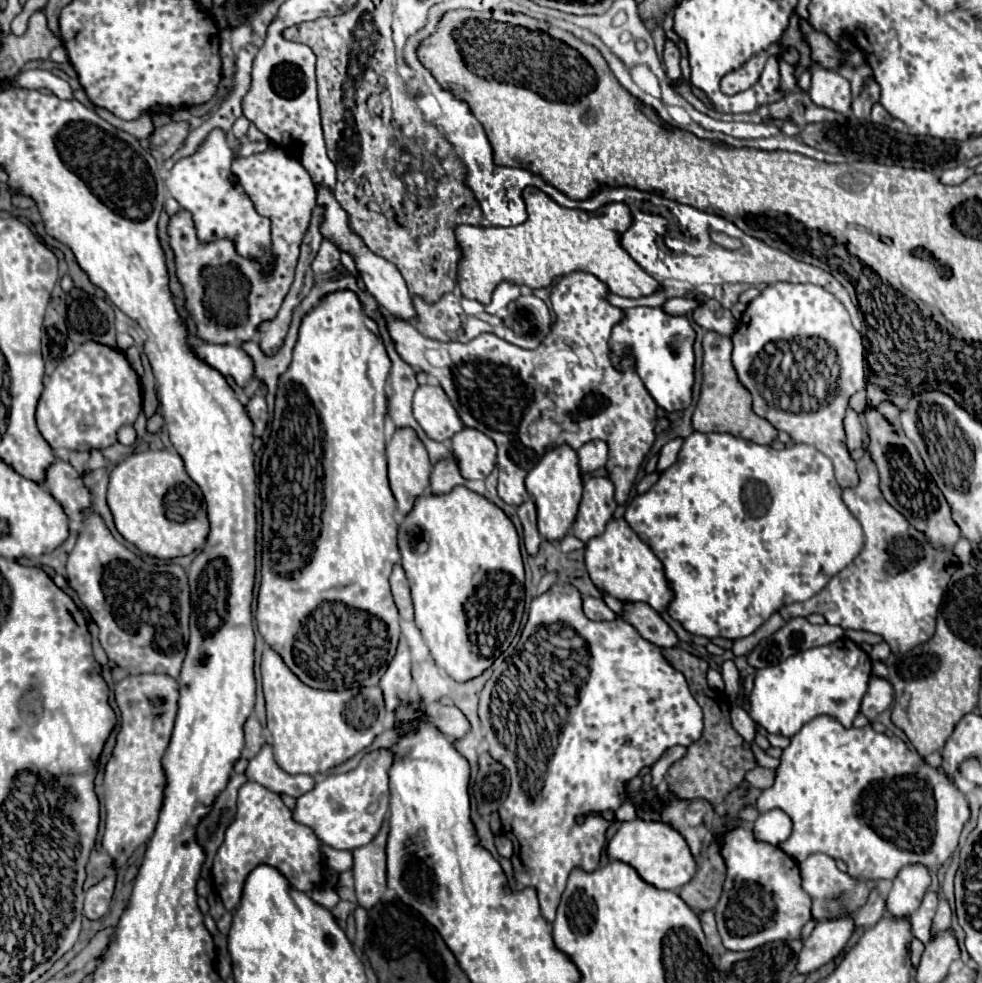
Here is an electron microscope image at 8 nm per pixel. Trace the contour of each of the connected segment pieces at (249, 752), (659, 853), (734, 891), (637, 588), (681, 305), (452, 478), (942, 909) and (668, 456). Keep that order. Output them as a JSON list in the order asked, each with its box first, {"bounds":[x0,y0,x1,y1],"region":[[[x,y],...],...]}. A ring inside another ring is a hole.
[{"bounds":[242,717,264,759],"region":[[[248,717],[246,723],[244,723],[244,739],[246,739],[246,745],[242,749],[244,759],[252,759],[260,751],[260,745],[264,745],[264,739],[262,739],[260,731],[262,731],[262,727],[260,727],[258,719]]]},{"bounds":[608,819,696,891],"region":[[[634,819],[622,823],[622,827],[608,843],[608,857],[632,865],[646,883],[658,889],[676,891],[684,883],[690,883],[696,873],[696,861],[688,849],[686,839],[674,827],[662,821]]]},{"bounds":[714,827,810,951],"region":[[[736,827],[724,835],[720,855],[726,863],[726,883],[720,901],[714,907],[714,913],[722,945],[730,951],[748,951],[770,941],[796,939],[800,935],[800,929],[810,921],[810,897],[800,885],[798,863],[792,861],[792,857],[788,857],[780,847],[758,841],[754,837],[754,831],[746,827]]]},{"bounds":[584,519,672,611],"region":[[[610,519],[606,531],[586,543],[584,563],[592,583],[620,601],[644,601],[656,611],[666,611],[668,601],[672,599],[660,559],[624,519]]]},{"bounds":[662,298,698,316],"region":[[[671,298],[664,302],[662,308],[669,315],[681,316],[694,310],[698,305],[694,299]]]},{"bounds":[430,453,466,493],"region":[[[450,453],[446,459],[440,459],[430,475],[430,487],[432,493],[448,493],[452,487],[456,485],[464,485],[466,479],[460,475],[458,469],[458,461],[454,459],[454,455]]]},{"bounds":[932,895,952,937],"region":[[[940,895],[940,905],[938,905],[938,911],[936,911],[934,923],[932,923],[932,937],[936,937],[936,935],[942,933],[942,931],[948,931],[948,929],[950,929],[950,921],[952,921],[950,905],[948,905],[948,901]]]},{"bounds":[656,439,682,473],"region":[[[672,439],[668,441],[662,451],[660,451],[660,457],[658,457],[658,465],[656,465],[656,471],[662,473],[666,471],[678,457],[678,451],[680,451],[680,445],[682,445],[682,439]]]}]

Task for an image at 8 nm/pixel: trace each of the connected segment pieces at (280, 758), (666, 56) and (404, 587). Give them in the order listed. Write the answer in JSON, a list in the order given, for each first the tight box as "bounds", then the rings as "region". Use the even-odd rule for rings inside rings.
[{"bounds":[262,647,384,775],"region":[[[264,647],[262,653],[262,687],[264,687],[264,699],[266,699],[266,719],[268,719],[268,731],[272,733],[272,747],[274,747],[274,757],[276,763],[286,771],[286,773],[306,773],[306,775],[316,775],[316,773],[326,773],[334,765],[344,763],[346,759],[354,757],[362,749],[370,747],[374,737],[384,731],[384,699],[382,691],[376,687],[376,693],[368,693],[368,701],[364,699],[364,727],[356,719],[356,691],[318,691],[308,685],[304,685],[282,661],[282,657],[272,649]]]},{"bounds":[662,39,682,85],"region":[[[666,39],[666,45],[664,45],[664,51],[662,51],[662,61],[664,61],[664,67],[666,67],[666,75],[670,79],[672,85],[680,85],[682,83],[682,69],[680,69],[680,49],[674,41]]]},{"bounds":[390,565,414,621],"region":[[[394,565],[394,571],[390,575],[390,585],[392,585],[392,595],[396,601],[396,607],[400,611],[400,617],[404,621],[414,621],[414,609],[412,609],[412,599],[410,599],[410,587],[408,579],[404,575],[402,565]]]}]

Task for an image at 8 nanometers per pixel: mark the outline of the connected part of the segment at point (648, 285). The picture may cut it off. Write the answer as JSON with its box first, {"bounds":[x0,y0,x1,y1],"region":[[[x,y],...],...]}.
{"bounds":[456,187,662,303],"region":[[[532,187],[524,189],[528,205],[528,221],[516,227],[468,227],[458,225],[456,237],[462,245],[460,261],[460,293],[468,299],[488,303],[494,289],[502,283],[526,285],[530,289],[548,287],[554,277],[570,271],[584,271],[604,281],[612,293],[620,297],[648,297],[662,289],[662,285],[646,273],[622,247],[620,237],[632,227],[634,217],[624,203],[612,203],[596,213],[582,209],[566,209],[550,195]]]}

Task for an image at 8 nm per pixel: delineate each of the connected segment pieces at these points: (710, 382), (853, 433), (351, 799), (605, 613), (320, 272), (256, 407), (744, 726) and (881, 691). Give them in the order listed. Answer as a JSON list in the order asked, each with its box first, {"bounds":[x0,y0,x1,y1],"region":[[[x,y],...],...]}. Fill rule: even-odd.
[{"bounds":[692,331,776,445],"region":[[[706,331],[704,339],[702,339],[702,349],[704,349],[704,359],[702,359],[702,391],[700,391],[700,399],[696,403],[694,409],[694,417],[692,417],[692,425],[694,431],[700,433],[730,433],[760,445],[768,445],[776,439],[776,429],[762,417],[758,417],[752,411],[752,399],[750,393],[740,385],[736,371],[732,367],[730,361],[730,353],[732,353],[732,341],[724,335],[718,335],[714,331]]]},{"bounds":[844,409,864,451],"region":[[[852,409],[846,411],[844,431],[846,431],[846,445],[848,445],[848,449],[850,451],[858,449],[862,445],[862,437],[864,437],[864,423],[862,423],[862,417],[858,413],[854,413]]]},{"bounds":[292,749,396,849],"region":[[[376,749],[366,753],[358,767],[342,773],[342,775],[328,775],[320,779],[314,789],[300,795],[296,799],[296,807],[292,811],[294,821],[310,827],[316,837],[334,849],[358,849],[368,845],[388,813],[390,803],[390,767],[396,763],[396,753],[390,749]]]},{"bounds":[584,597,616,621],"region":[[[594,597],[584,599],[584,615],[592,621],[612,621],[616,619],[616,613],[602,601]]]},{"bounds":[312,237,340,277],"region":[[[324,237],[320,251],[316,253],[314,261],[312,261],[312,271],[316,277],[334,277],[334,267],[340,263],[340,251],[338,247]]]},{"bounds":[244,395,268,437],"region":[[[262,395],[250,397],[250,401],[244,407],[246,407],[250,421],[254,423],[254,437],[260,437],[266,429],[266,423],[268,423],[268,409],[266,409],[264,397]]]},{"bounds":[730,705,756,743],"region":[[[734,705],[732,711],[730,711],[730,719],[732,719],[732,727],[750,743],[754,739],[754,735],[756,735],[752,717],[740,705]]]},{"bounds":[860,677,892,721],"region":[[[872,677],[860,711],[872,721],[872,719],[876,719],[876,715],[886,711],[890,705],[892,705],[892,685],[884,679]]]}]

